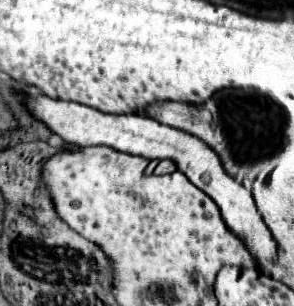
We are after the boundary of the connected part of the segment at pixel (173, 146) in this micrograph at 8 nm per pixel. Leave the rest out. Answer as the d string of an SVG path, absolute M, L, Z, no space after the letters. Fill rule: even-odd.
M23 94L21 104L29 110L29 114L35 120L43 122L53 134L59 134L69 144L75 144L75 146L111 146L115 150L137 154L137 156L149 158L149 160L153 160L153 158L173 160L177 164L177 168L199 190L203 190L207 196L211 196L215 200L215 204L221 210L225 224L231 228L231 232L237 238L243 240L243 244L247 246L247 250L251 252L255 262L259 262L259 260L271 260L273 262L275 260L277 244L275 244L271 232L267 230L267 226L263 224L251 192L245 190L241 184L237 184L233 178L229 178L229 174L225 174L217 154L213 154L213 150L209 150L209 146L205 146L205 142L201 142L199 138L193 138L191 134L181 134L181 130L173 130L171 126L165 126L161 122L153 122L151 118L145 118L145 116L105 114L105 112L91 108L91 106L85 106L85 104L53 100L49 96L35 98L35 96ZM271 244L273 244L273 252L267 250Z

